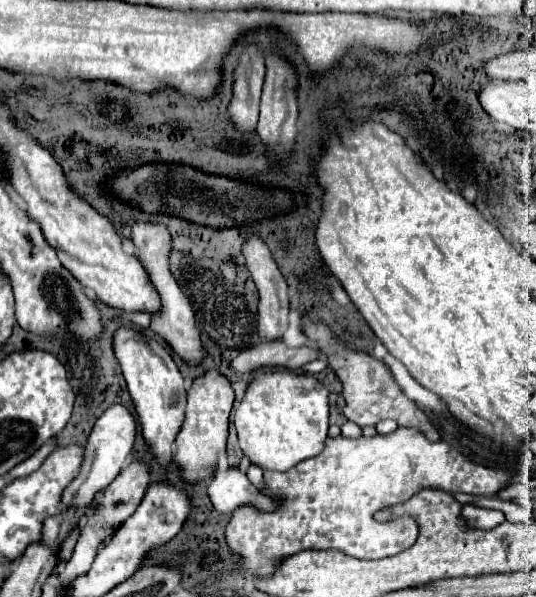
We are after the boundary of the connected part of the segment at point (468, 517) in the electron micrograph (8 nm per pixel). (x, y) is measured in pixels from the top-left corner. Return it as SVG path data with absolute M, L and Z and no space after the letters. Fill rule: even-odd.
M464 505L460 515L462 515L462 521L472 529L494 529L500 523L504 523L504 515L500 511L482 509L476 505Z

